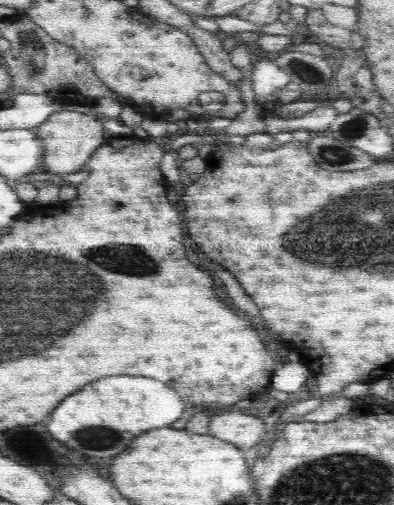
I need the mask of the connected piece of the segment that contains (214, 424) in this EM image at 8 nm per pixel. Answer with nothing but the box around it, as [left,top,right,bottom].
[209,411,267,450]

